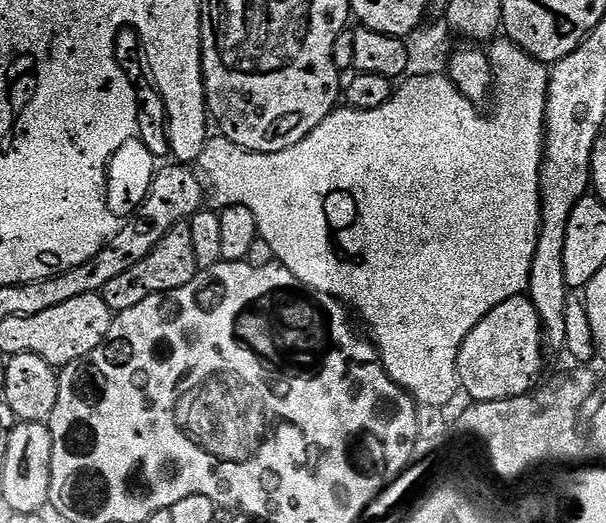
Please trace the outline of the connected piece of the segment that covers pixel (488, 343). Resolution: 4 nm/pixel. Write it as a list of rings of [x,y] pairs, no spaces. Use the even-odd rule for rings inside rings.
[[[526,295],[509,298],[509,302],[501,302],[501,306],[489,310],[489,314],[469,330],[457,358],[455,372],[459,375],[459,387],[475,402],[524,396],[540,379],[543,352],[543,324],[533,302]]]

